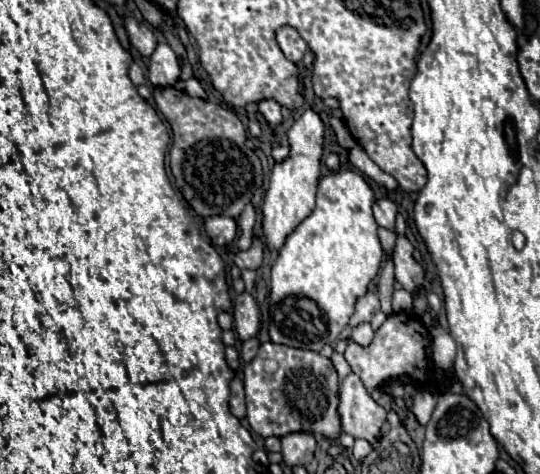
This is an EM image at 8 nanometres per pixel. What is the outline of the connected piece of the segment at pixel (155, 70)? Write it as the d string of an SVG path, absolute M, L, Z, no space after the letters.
M160 43L150 57L150 83L154 87L168 87L174 85L180 77L178 57L170 45Z

